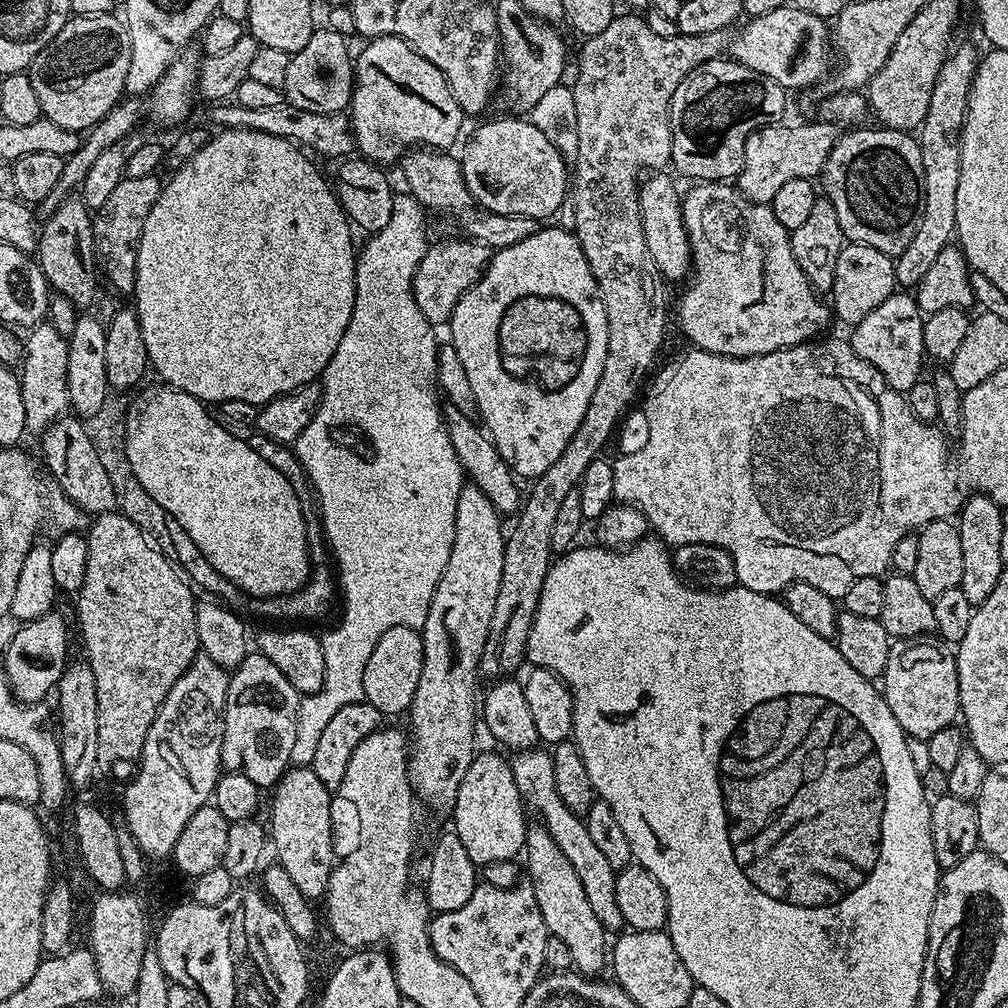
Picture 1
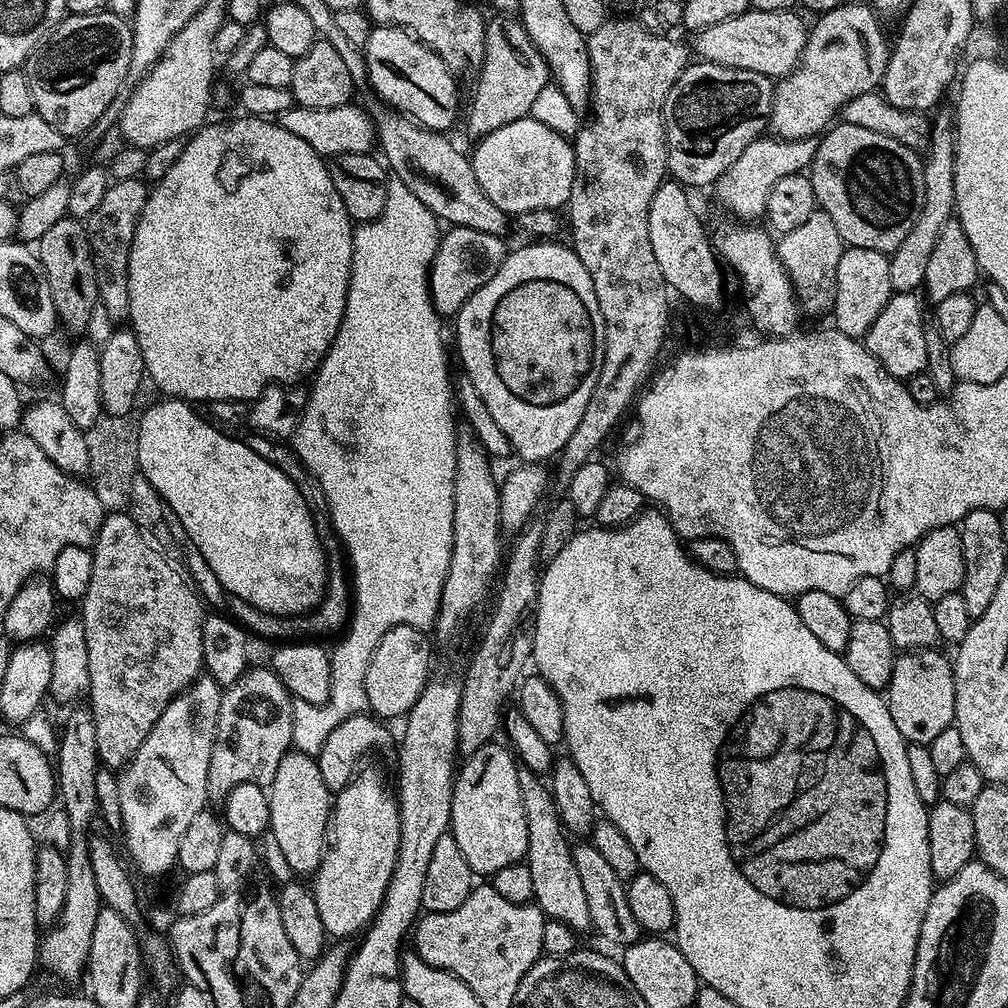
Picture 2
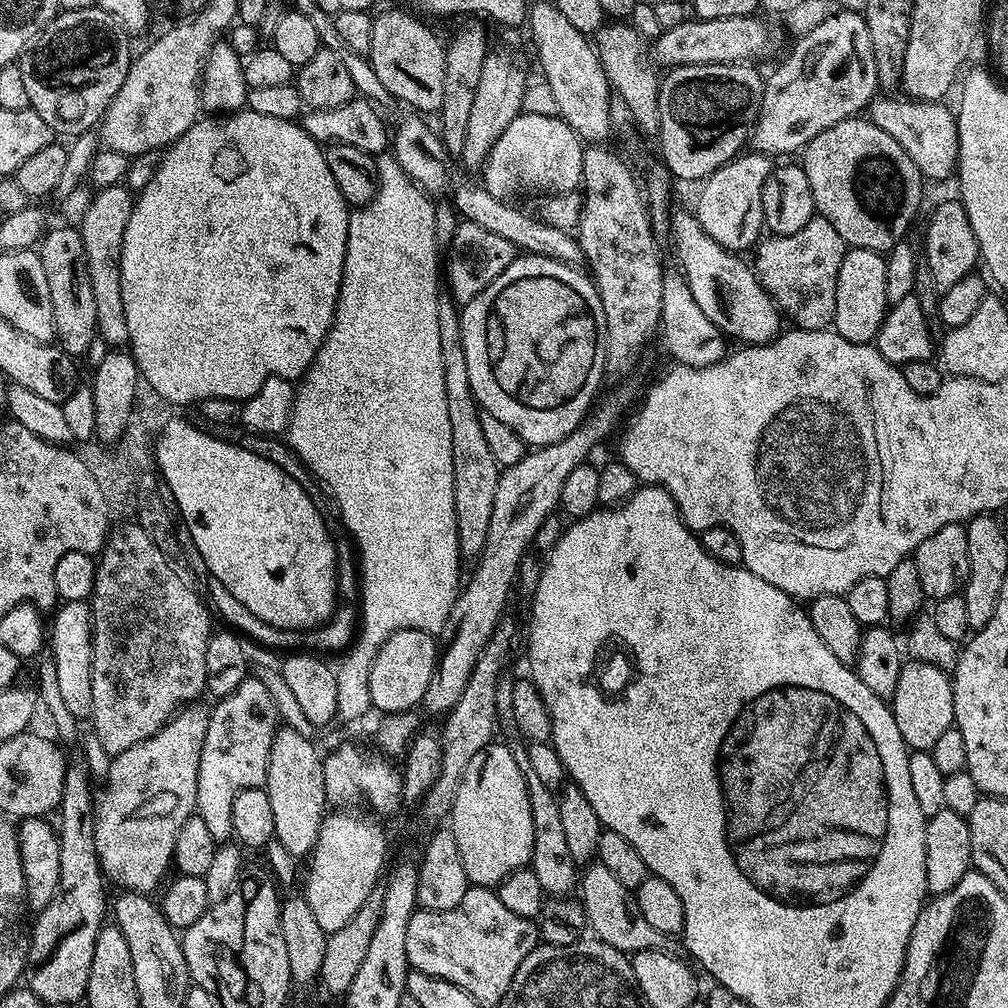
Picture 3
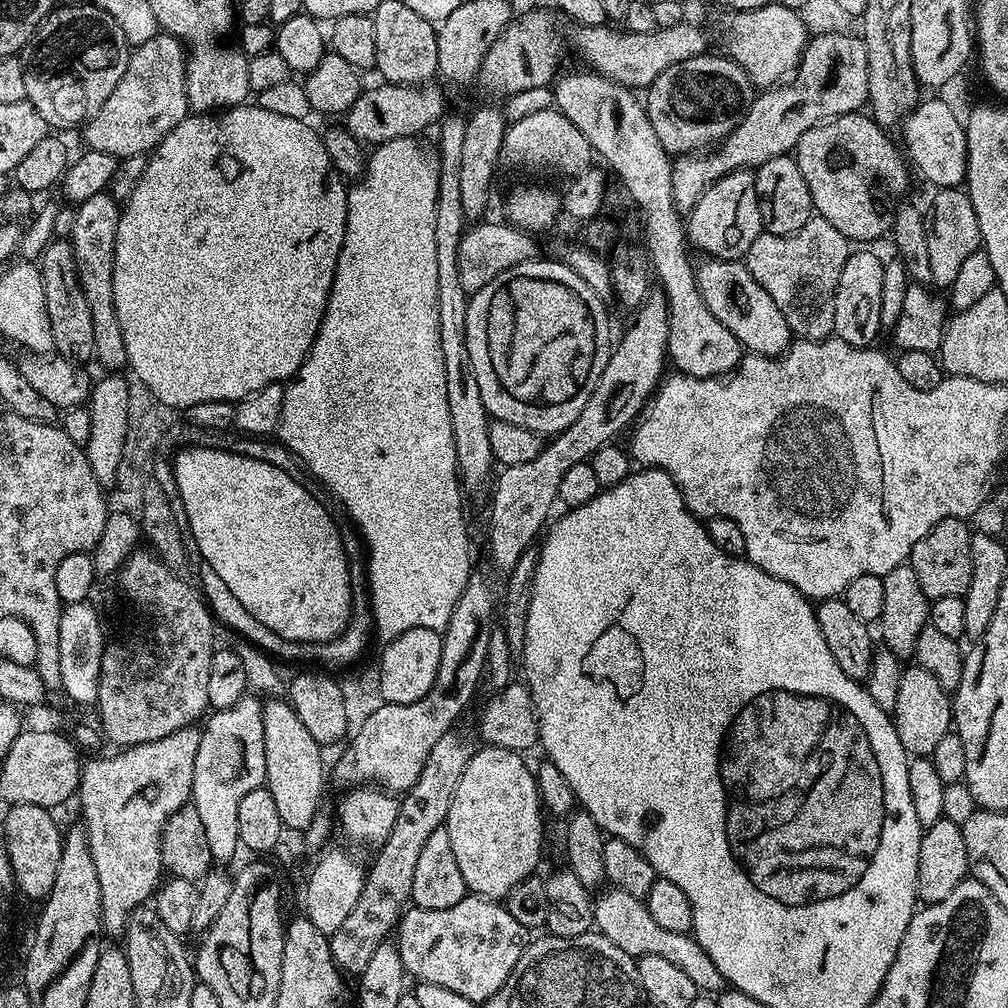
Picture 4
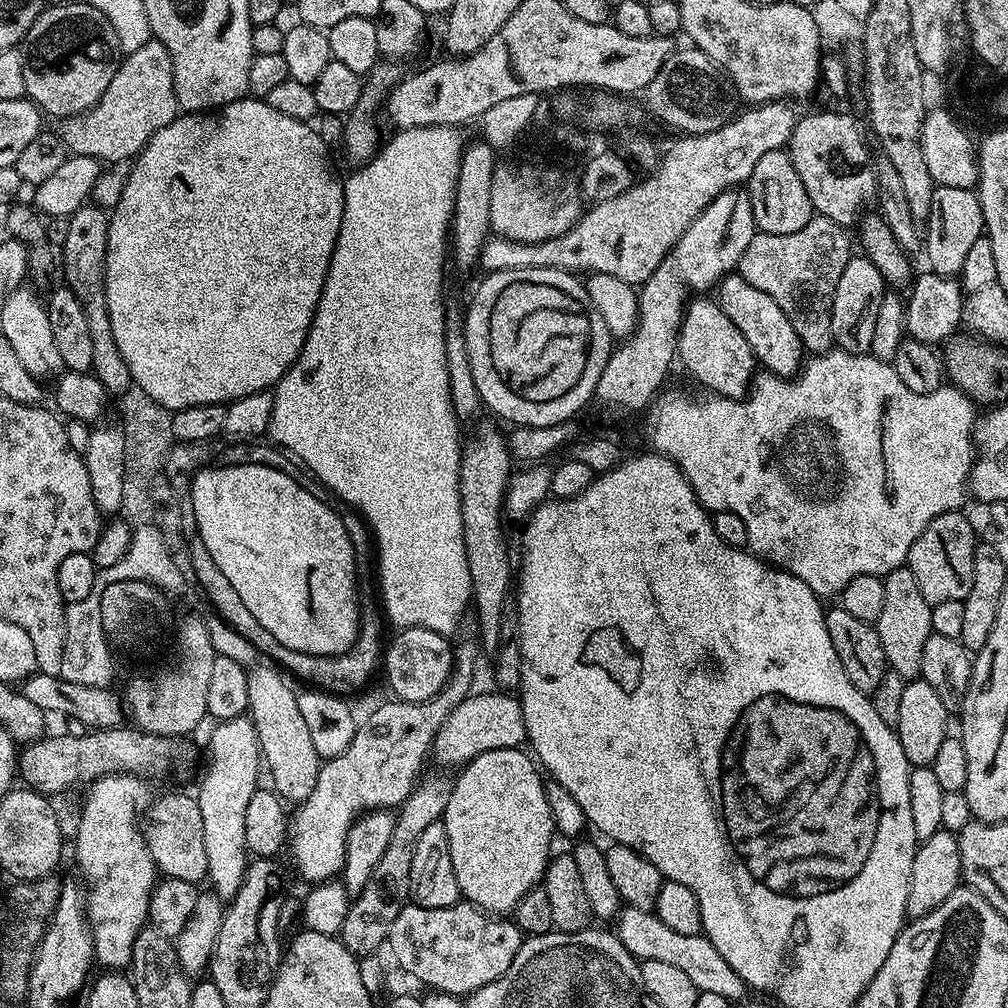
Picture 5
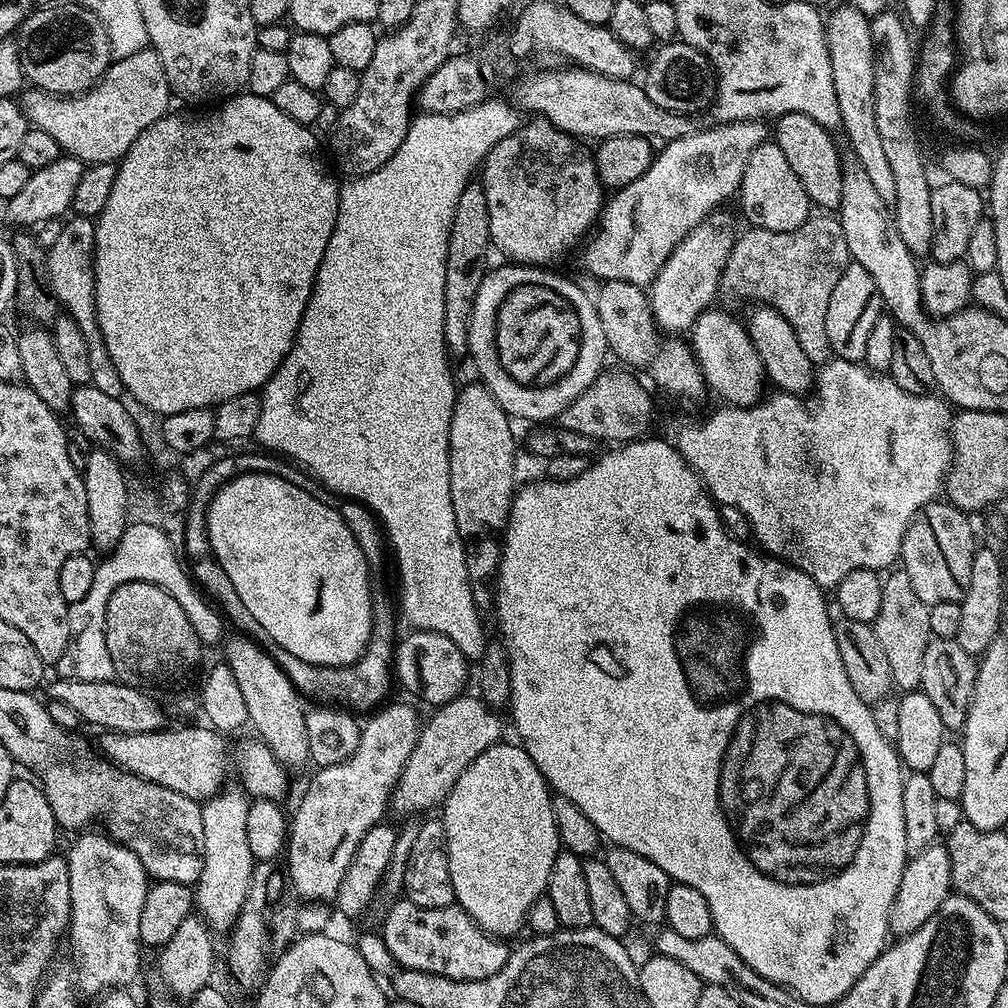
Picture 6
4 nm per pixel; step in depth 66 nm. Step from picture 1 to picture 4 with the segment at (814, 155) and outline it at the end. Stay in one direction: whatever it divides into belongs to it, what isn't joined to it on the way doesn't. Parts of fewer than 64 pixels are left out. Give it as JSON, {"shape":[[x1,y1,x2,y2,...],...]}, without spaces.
{"shape":[[741,170,726,174,704,191,702,198,687,213,686,240,693,249,701,248,705,257,740,260,747,257,750,246,754,246,754,238,760,236,763,227,755,175]]}

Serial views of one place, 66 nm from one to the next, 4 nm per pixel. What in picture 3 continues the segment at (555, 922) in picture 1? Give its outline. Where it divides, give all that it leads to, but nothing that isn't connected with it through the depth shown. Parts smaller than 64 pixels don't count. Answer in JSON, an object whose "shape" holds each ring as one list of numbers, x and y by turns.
{"shape":[[520,738,507,743,514,762,521,770,523,780,526,782,527,794,530,798,531,817,534,820,534,850,532,851,531,869,538,874,538,882,542,882,542,890,552,898,567,897,567,892,578,884,578,866,567,848,566,833,563,831,562,818,559,815,559,797,540,781,531,765,528,744]]}

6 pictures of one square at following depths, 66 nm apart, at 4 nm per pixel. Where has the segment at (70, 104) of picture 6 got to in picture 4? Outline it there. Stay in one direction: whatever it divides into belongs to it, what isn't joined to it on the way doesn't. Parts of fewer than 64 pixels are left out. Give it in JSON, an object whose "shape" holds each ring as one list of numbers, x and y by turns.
{"shape":[[156,33,149,42,139,44,128,57,126,72,102,110,83,127,85,144,91,151,106,152,118,160,122,157,145,155,155,148,160,140,189,115,190,109,185,90,185,62,187,53,180,40,168,33]]}

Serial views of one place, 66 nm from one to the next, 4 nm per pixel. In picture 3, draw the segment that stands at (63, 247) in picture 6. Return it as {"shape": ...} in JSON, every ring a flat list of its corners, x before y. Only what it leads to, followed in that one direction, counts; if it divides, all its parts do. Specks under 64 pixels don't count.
{"shape":[[123,183,106,186,93,195,90,210,80,223,80,237,86,254,86,270,90,274,90,286,94,290,96,330,101,341,120,350,127,345,126,309,122,306,122,238,126,234,126,222,130,222,133,193]]}

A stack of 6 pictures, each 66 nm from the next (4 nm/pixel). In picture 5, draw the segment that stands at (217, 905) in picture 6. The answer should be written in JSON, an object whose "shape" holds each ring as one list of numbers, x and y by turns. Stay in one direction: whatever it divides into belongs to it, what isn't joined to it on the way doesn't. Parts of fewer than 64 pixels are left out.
{"shape":[[247,715,221,720,208,736,208,761,204,764,204,777,200,789,194,792,198,810,202,810,202,838,204,839,204,859,206,880,212,883,211,891,224,902,231,901,244,884,244,871,250,863,250,853,246,846,246,805,256,791,262,776,260,743,254,722]]}

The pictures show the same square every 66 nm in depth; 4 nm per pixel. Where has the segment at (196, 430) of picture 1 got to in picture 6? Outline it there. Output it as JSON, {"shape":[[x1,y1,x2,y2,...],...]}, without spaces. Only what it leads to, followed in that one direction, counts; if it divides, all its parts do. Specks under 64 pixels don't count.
{"shape":[[241,472,231,478,233,480,229,484,216,488,216,496,208,504,208,537,216,560,222,566,222,570,226,570,226,578,230,578,234,590,238,590,238,598,242,598,242,606,246,606,246,610,250,610,250,614,258,618,259,624,269,632,274,642,278,642,278,646,282,646,282,650,290,650,290,654,295,654,314,666,353,664,364,652,372,633,372,589,370,569,362,554,362,546,358,546,354,534,350,534,350,526,346,526,339,507,332,505,331,508,314,493,299,488,296,480,287,480,270,472]]}

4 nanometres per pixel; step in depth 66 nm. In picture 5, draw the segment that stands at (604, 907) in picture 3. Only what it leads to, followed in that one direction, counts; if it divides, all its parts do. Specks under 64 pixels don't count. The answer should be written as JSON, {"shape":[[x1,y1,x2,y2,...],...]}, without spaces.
{"shape":[[627,906,623,907,617,916,614,931,626,946,626,950,639,961,663,962,677,967,700,992,719,994,733,1002,738,1002,747,995,747,984,738,977,734,968,726,962,717,947,703,933,698,935,675,933,655,913]]}

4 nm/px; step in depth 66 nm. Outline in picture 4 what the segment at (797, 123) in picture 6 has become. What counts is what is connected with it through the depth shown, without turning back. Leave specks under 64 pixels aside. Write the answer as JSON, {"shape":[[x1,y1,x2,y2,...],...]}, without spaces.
{"shape":[[858,111,835,116,833,120,806,130,796,143,794,159,798,170,802,170,802,178,806,178,815,215,830,222,830,226,834,226,834,230,841,232,849,242,887,237,892,232,894,206,908,196,910,164,905,153,896,149,895,142,888,136,891,135,871,115]]}

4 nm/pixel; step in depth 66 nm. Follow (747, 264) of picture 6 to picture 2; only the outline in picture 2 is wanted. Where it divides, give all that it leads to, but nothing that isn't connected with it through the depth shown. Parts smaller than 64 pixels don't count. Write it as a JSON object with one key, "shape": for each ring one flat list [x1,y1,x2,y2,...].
{"shape":[[816,211,802,222,802,226,783,233,775,241,776,253,792,280,792,289,800,301,801,309,812,316,828,316,836,301,836,279,838,278,838,258,842,258,845,243,841,240,830,214]]}

